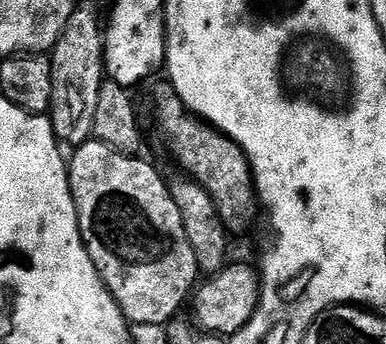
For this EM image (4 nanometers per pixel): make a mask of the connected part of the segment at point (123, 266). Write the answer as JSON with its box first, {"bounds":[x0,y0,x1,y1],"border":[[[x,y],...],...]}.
{"bounds":[67,137,202,325],"border":[[[95,137],[75,148],[71,154],[67,160],[68,180],[80,232],[102,281],[124,310],[129,324],[143,325],[148,319],[161,319],[165,325],[171,323],[177,318],[179,311],[176,310],[184,302],[184,306],[189,302],[202,272],[165,176],[160,176],[144,157],[124,155]]]}

